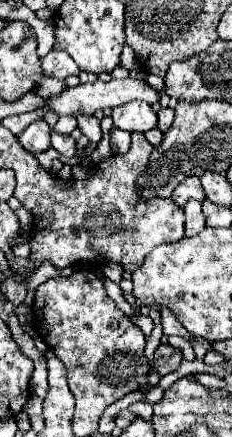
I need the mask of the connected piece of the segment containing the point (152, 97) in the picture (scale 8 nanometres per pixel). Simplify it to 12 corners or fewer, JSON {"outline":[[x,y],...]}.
{"outline":[[127,77],[65,87],[45,107],[59,117],[93,115],[143,99],[157,103],[151,85]]}

